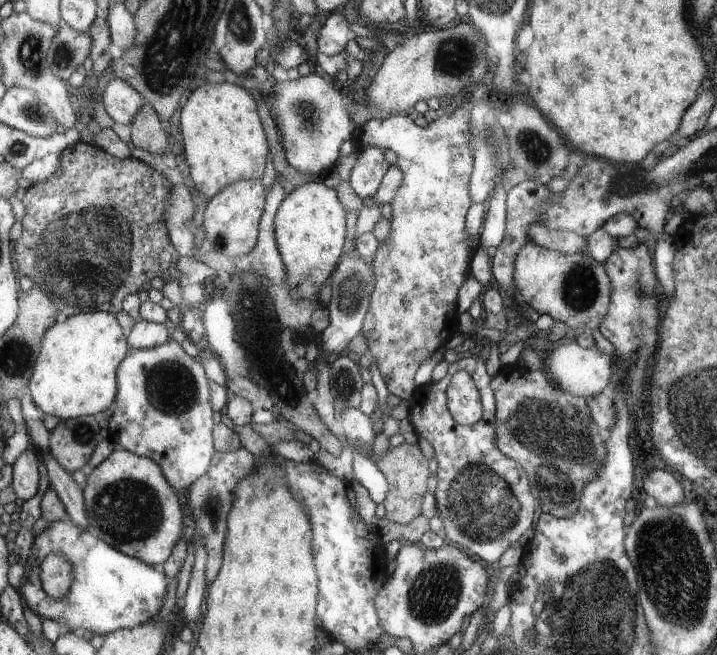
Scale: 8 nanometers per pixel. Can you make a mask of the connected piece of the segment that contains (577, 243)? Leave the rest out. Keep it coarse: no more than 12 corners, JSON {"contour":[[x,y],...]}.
{"contour":[[532,224],[528,236],[538,246],[560,254],[585,252],[587,237]]}

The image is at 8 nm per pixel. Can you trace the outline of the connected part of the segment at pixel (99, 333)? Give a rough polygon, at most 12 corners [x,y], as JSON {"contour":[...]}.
{"contour":[[109,312],[48,332],[29,385],[63,421],[100,414],[128,352]]}

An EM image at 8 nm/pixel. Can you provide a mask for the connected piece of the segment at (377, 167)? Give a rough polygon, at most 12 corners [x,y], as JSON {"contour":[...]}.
{"contour":[[365,146],[349,183],[364,199],[374,196],[390,164],[384,150]]}

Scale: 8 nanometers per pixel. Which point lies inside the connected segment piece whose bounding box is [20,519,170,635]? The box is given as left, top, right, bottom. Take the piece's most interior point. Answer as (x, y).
(112, 590)

